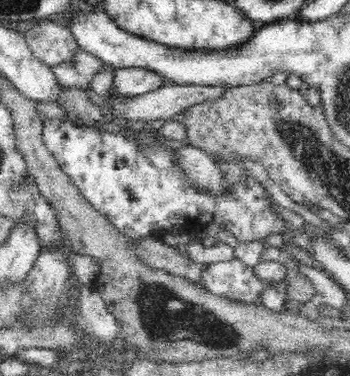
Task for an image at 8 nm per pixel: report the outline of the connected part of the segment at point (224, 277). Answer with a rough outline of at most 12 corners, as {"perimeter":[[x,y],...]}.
{"perimeter":[[239,259],[211,263],[197,285],[261,305],[268,283]]}

